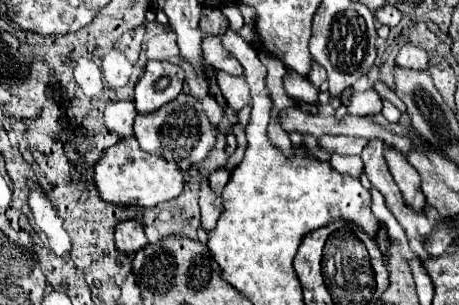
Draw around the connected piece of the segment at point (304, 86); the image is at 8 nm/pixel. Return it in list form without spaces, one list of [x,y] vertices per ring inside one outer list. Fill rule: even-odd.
[[[288,70],[284,76],[284,88],[288,90],[288,94],[300,102],[306,104],[318,104],[318,94],[320,90],[304,76],[296,74],[294,70]]]

